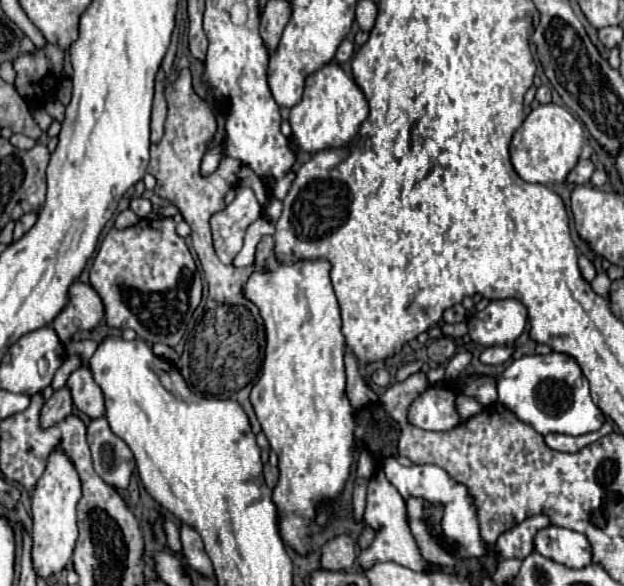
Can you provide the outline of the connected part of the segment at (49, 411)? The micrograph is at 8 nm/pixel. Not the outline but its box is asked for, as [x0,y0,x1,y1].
[41,387,73,427]

